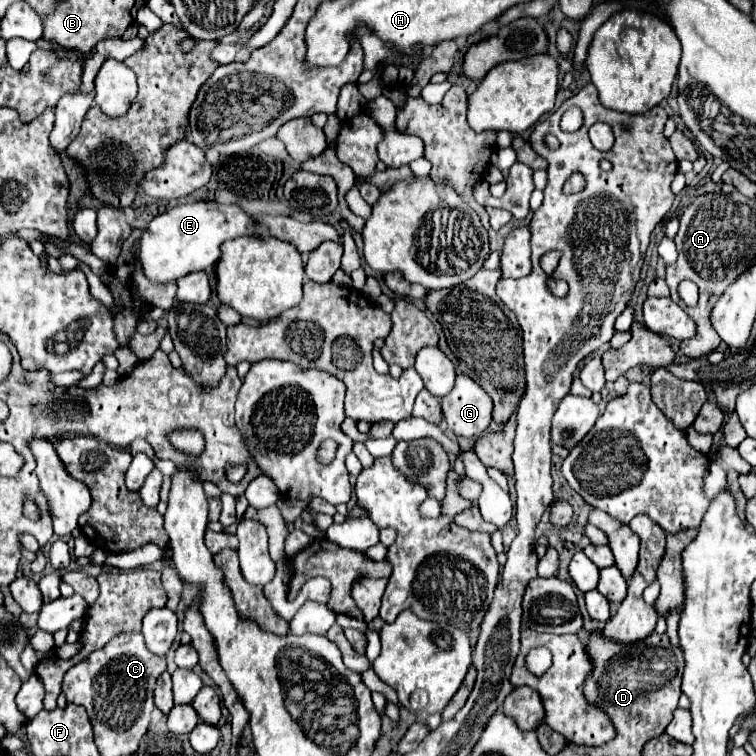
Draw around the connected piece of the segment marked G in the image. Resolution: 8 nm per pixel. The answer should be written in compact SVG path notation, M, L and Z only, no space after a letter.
M458 375L454 389L442 397L442 413L458 437L480 437L492 419L492 399L468 375Z

